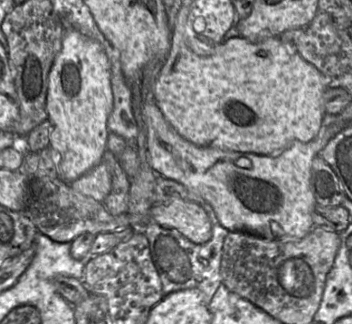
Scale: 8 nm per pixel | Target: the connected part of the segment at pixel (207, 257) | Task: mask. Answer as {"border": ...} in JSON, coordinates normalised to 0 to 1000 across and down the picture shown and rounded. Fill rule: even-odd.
{"border":[[[577,627],[574,639],[602,691],[602,731],[580,753],[554,753],[500,707],[466,704],[440,685],[426,685],[415,701],[398,704],[386,716],[409,719],[420,738],[429,796],[457,861],[463,914],[511,895],[560,889],[571,901],[577,935],[594,944],[631,873],[631,765],[651,713],[625,691],[605,639],[594,627]]]}

